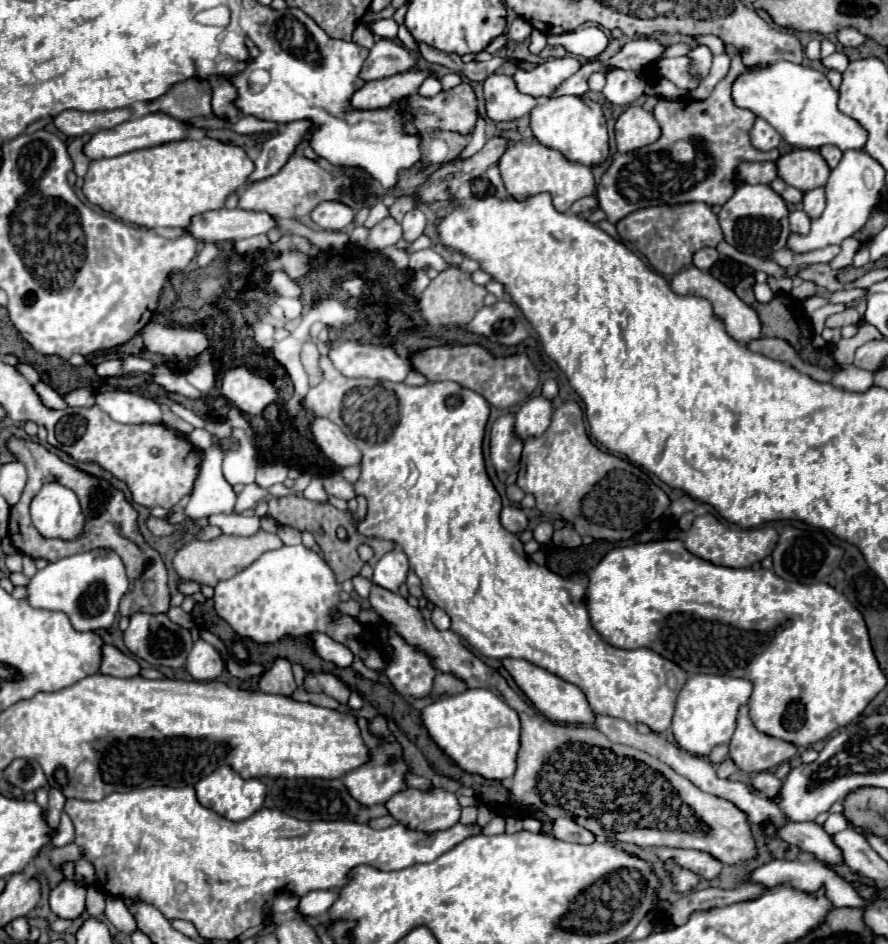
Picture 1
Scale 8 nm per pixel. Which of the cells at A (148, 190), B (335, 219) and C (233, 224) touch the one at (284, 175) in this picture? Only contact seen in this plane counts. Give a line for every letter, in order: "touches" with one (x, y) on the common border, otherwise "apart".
A: touches (242, 186)
B: touches (331, 199)
C: touches (258, 211)

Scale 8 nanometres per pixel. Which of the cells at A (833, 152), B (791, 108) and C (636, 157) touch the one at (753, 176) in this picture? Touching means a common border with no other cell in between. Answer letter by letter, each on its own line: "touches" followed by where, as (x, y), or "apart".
A: apart
B: apart
C: touches (750, 162)

